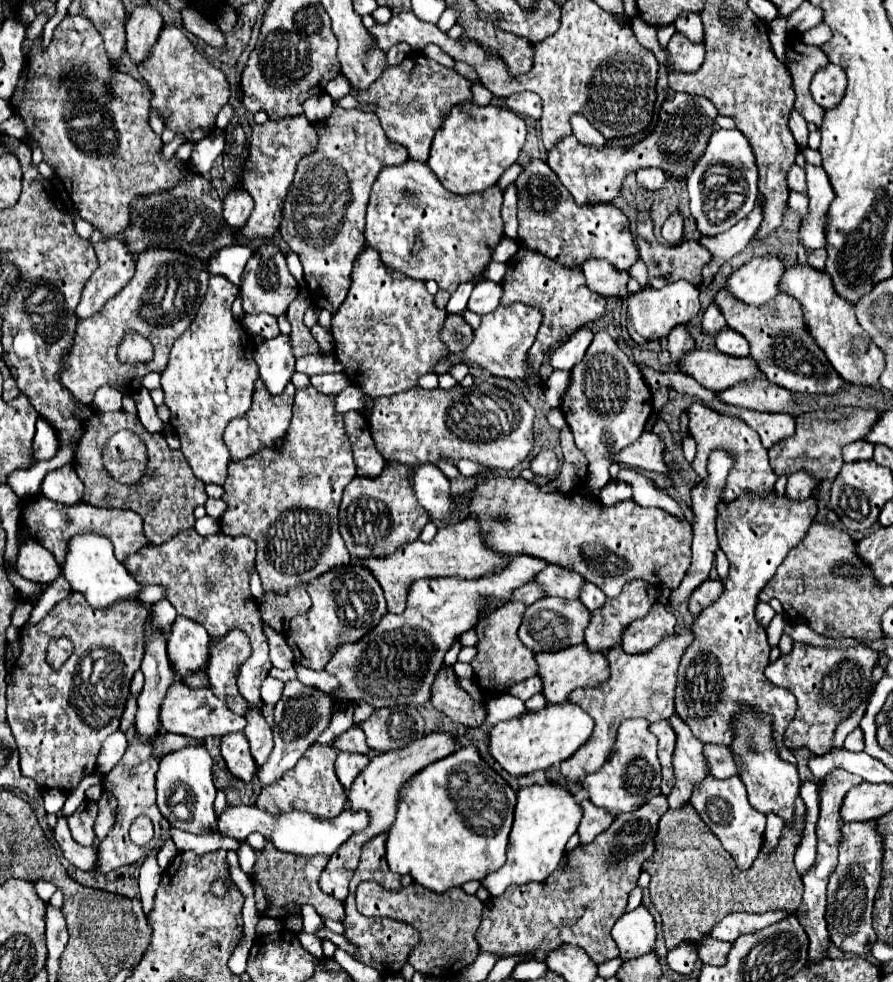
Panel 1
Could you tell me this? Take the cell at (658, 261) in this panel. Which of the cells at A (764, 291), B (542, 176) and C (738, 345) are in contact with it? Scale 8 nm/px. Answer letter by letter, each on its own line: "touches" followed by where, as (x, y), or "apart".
A: apart
B: touches (636, 248)
C: apart

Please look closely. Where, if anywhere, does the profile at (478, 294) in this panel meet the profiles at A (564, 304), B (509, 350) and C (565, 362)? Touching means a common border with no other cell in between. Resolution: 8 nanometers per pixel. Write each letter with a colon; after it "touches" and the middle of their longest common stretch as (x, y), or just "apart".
A: touches (502, 293)
B: touches (491, 311)
C: apart

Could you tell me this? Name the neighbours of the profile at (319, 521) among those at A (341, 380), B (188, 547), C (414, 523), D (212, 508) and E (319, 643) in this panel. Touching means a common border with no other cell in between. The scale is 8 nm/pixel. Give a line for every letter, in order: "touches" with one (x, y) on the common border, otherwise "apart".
A: touches (322, 391)
B: touches (249, 537)
C: touches (338, 519)
D: touches (224, 509)
E: touches (329, 570)

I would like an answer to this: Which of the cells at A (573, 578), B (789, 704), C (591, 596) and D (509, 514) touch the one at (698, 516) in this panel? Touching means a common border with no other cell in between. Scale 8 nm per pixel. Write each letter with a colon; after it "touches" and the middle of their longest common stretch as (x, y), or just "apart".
A: apart
B: touches (716, 525)
C: apart
D: touches (691, 557)

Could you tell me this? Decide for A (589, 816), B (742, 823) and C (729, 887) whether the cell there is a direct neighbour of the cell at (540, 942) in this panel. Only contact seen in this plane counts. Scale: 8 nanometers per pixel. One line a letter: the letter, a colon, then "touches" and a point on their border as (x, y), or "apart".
A: touches (598, 833)
B: apart
C: touches (653, 841)

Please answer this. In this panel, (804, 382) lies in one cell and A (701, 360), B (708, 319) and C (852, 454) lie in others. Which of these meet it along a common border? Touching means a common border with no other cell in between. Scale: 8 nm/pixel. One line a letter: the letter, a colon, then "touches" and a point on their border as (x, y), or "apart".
A: touches (755, 363)
B: touches (720, 311)
C: apart

